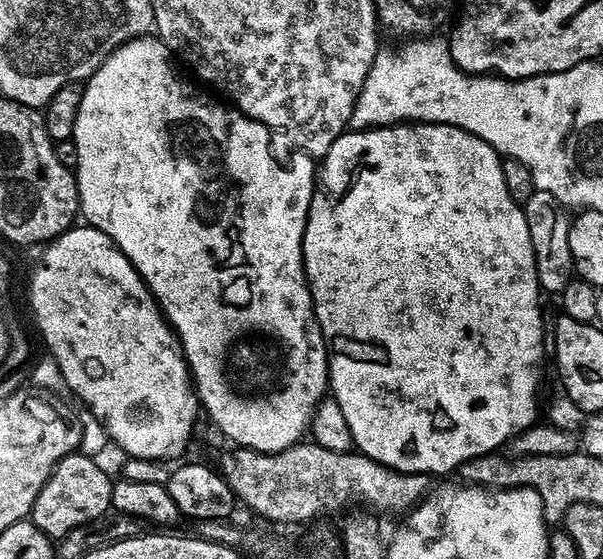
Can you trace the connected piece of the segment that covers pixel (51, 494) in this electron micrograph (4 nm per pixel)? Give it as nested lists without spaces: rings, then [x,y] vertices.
[[[75,452],[64,456],[54,471],[48,476],[44,488],[40,488],[40,496],[36,496],[28,518],[40,528],[51,540],[63,538],[72,528],[80,524],[88,524],[88,520],[96,520],[101,514],[111,509],[110,497],[114,482],[88,455]]]

